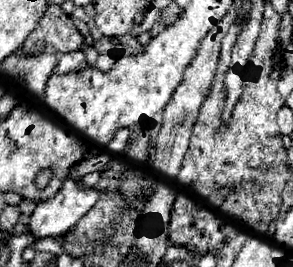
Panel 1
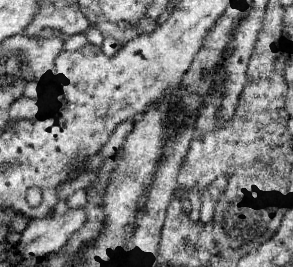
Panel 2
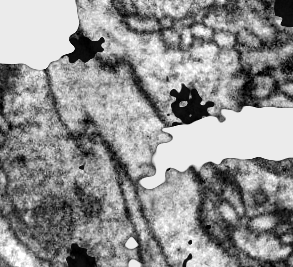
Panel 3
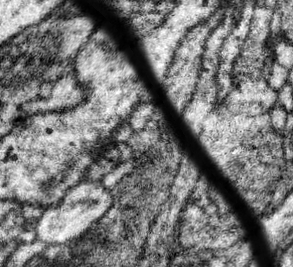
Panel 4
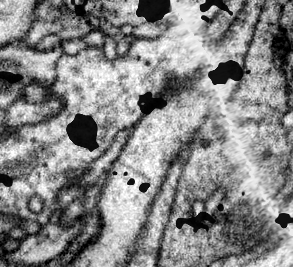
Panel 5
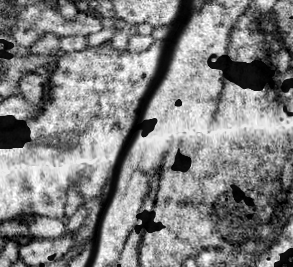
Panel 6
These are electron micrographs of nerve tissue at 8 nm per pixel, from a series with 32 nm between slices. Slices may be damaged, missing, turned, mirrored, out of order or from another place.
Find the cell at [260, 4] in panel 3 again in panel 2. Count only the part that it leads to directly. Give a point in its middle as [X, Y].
[55, 12]

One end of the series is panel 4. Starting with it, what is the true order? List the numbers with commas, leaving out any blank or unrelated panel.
4, 1, 2, 5, 3, 6

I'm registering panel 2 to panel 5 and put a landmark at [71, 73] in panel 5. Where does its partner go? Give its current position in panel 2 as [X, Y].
[69, 67]

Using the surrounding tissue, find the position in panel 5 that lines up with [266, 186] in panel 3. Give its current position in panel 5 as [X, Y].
[28, 192]

